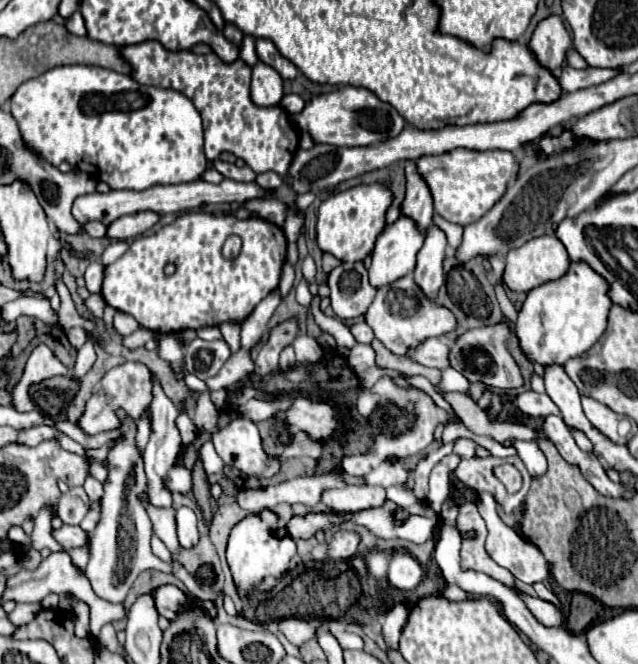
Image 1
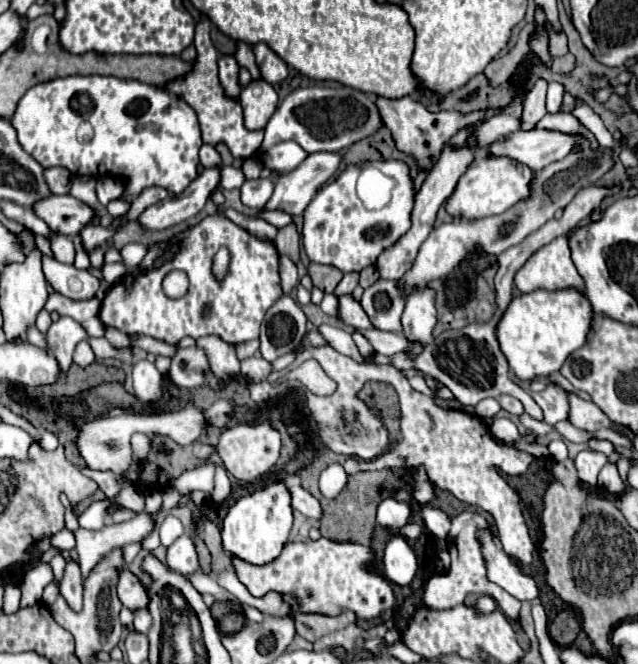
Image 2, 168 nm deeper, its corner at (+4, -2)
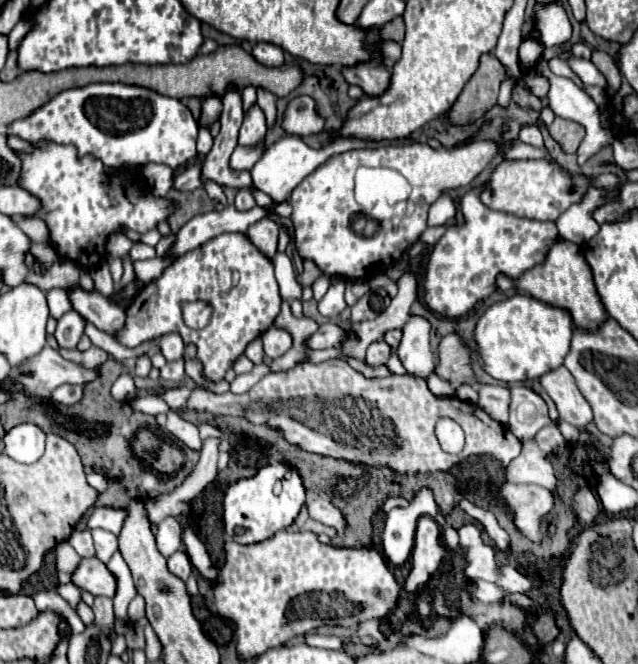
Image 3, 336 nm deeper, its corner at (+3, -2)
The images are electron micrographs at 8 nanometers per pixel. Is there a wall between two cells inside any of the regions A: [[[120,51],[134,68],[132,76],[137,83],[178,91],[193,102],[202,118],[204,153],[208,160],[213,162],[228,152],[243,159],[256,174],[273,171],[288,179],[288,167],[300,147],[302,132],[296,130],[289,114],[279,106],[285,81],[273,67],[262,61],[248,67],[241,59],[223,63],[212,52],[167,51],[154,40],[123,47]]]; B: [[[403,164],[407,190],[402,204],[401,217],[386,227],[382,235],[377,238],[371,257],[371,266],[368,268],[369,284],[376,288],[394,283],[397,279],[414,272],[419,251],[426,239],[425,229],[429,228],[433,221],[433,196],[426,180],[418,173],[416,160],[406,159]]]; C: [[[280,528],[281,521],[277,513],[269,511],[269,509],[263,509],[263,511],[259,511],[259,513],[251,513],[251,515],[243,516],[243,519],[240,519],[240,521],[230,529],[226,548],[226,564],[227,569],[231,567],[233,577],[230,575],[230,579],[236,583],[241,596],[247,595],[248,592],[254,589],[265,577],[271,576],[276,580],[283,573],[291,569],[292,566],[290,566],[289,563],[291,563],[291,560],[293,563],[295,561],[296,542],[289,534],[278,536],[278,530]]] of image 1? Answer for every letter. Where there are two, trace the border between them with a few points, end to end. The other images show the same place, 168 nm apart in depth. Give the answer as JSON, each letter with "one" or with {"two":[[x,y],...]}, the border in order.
{"A":{"two":[[252,67],[249,83],[250,98],[259,106],[278,106]]},"B":{"two":[[401,214],[410,215],[417,222],[417,225],[424,229]]},"C":"one"}

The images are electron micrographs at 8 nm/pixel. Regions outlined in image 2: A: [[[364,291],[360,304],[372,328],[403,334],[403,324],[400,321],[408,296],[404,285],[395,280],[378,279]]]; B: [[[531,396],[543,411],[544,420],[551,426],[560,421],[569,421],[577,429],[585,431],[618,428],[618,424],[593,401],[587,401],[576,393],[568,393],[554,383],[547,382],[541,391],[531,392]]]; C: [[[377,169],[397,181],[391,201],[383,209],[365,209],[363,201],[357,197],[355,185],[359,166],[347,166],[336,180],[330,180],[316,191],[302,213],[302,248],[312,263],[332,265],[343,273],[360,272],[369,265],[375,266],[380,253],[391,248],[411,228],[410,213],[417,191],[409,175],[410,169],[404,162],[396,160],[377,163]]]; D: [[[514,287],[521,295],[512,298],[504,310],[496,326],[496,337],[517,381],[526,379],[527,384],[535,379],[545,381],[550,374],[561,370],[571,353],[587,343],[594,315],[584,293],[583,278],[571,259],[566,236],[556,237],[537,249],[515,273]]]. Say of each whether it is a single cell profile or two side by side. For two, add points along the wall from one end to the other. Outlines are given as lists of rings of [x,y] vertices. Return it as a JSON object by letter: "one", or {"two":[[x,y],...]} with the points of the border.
{"A":"one","B":{"two":[[568,393],[567,407],[568,420]]},"C":"one","D":{"two":[[583,292],[570,286],[556,290],[535,289],[521,294]]}}

